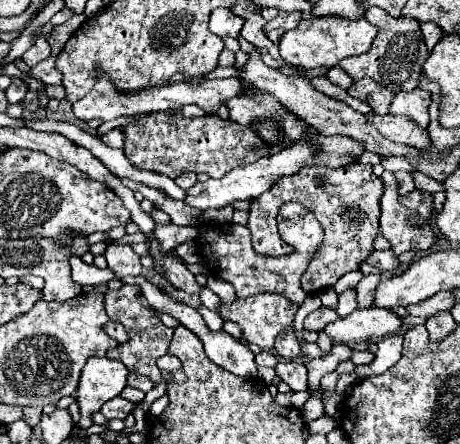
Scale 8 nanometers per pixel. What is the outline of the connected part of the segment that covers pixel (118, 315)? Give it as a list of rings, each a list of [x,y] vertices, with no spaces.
[[[124,285],[118,291],[106,291],[106,301],[104,303],[106,303],[108,317],[112,321],[122,323],[130,331],[130,341],[114,347],[112,351],[108,351],[106,357],[114,359],[114,361],[122,361],[128,371],[136,371],[140,375],[148,375],[154,383],[160,383],[162,373],[156,367],[156,359],[162,357],[162,355],[166,355],[170,339],[174,335],[174,329],[162,325],[162,321],[158,317],[154,317],[152,311],[148,311],[146,307],[142,307],[138,303],[138,293],[140,293],[140,287],[136,287],[136,285]]]

